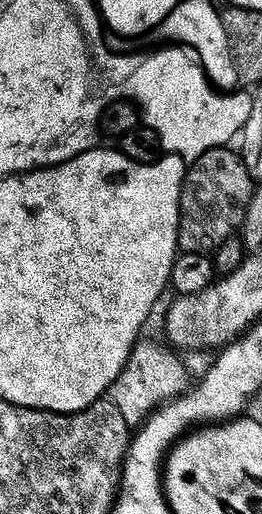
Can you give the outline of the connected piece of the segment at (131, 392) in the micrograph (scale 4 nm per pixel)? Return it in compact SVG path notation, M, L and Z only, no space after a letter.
M142 340L133 344L127 365L119 372L114 382L109 384L106 392L110 397L109 402L122 413L123 419L130 427L143 424L154 410L178 399L189 388L188 373L178 359L178 353L165 344L162 346L154 341Z

